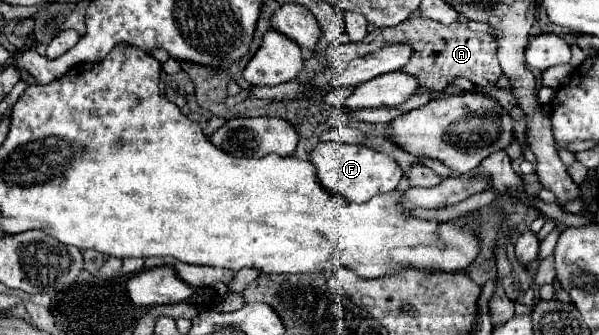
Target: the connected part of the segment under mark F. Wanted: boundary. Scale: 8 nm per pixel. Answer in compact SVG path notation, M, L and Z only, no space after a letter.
M318 143L310 151L310 163L316 167L318 183L328 193L340 195L354 203L364 203L364 201L370 201L374 195L394 191L404 175L404 171L394 159L370 147L360 147L350 143Z

